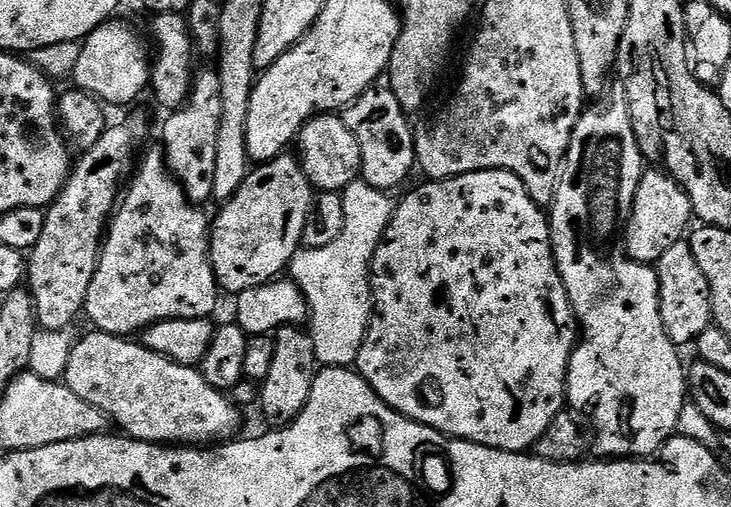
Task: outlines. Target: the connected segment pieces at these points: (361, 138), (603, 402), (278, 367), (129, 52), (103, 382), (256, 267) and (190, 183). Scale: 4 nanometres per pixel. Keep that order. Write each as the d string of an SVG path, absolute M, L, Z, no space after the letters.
M386 82L372 84L343 109L342 119L354 138L358 138L358 150L362 150L360 176L378 190L395 193L395 188L402 187L416 168L416 138L413 125L408 125L404 107L394 98L392 87Z
M624 102L619 103L612 104L609 108L589 107L576 124L568 152L564 156L564 167L560 170L560 181L556 184L556 198L550 205L552 257L556 260L556 268L560 271L560 277L566 286L566 294L572 307L572 314L575 316L579 331L582 333L568 363L567 403L577 413L590 418L590 427L594 433L594 448L595 451L600 451L597 453L601 457L652 458L659 453L667 440L677 435L678 418L686 403L686 364L680 361L680 356L676 353L679 352L677 345L670 342L670 338L662 326L660 283L656 277L655 267L650 264L640 264L637 260L632 260L628 256L626 229L634 206L634 194L638 190L638 182L644 177L646 171L646 161L644 155L640 152L638 138L634 138L634 126L632 125L632 119L628 116L628 105Z
M285 326L275 333L274 339L274 363L270 366L270 374L266 374L266 378L259 385L258 408L259 411L264 411L265 418L272 423L269 425L287 426L296 421L298 414L302 414L310 398L310 386L314 386L314 378L318 371L316 351L311 335L300 326Z
M113 18L106 24L100 24L80 44L78 66L74 66L70 80L82 92L89 92L105 105L132 104L149 87L152 78L152 60L150 48L144 45L144 40L128 24L119 24L119 19Z
M95 330L89 333L89 336L73 343L70 362L62 380L70 390L74 390L74 394L78 394L78 398L105 412L109 421L120 427L117 429L123 435L161 446L212 446L217 442L231 441L239 433L236 431L240 428L241 409L225 393L210 386L199 368L187 368L170 358L162 358L162 354L154 354L154 350L132 338L111 336Z
M281 154L273 160L253 167L246 182L234 194L234 198L223 201L220 213L210 224L210 255L217 285L231 294L239 294L269 283L281 275L280 272L292 263L292 256L301 247L302 226L306 226L306 214L312 208L314 189L306 178L299 159L295 155Z
M197 71L187 100L175 111L164 124L164 158L172 175L183 186L189 201L204 206L204 203L212 200L214 165L218 158L218 122L222 118L222 98L216 71Z

